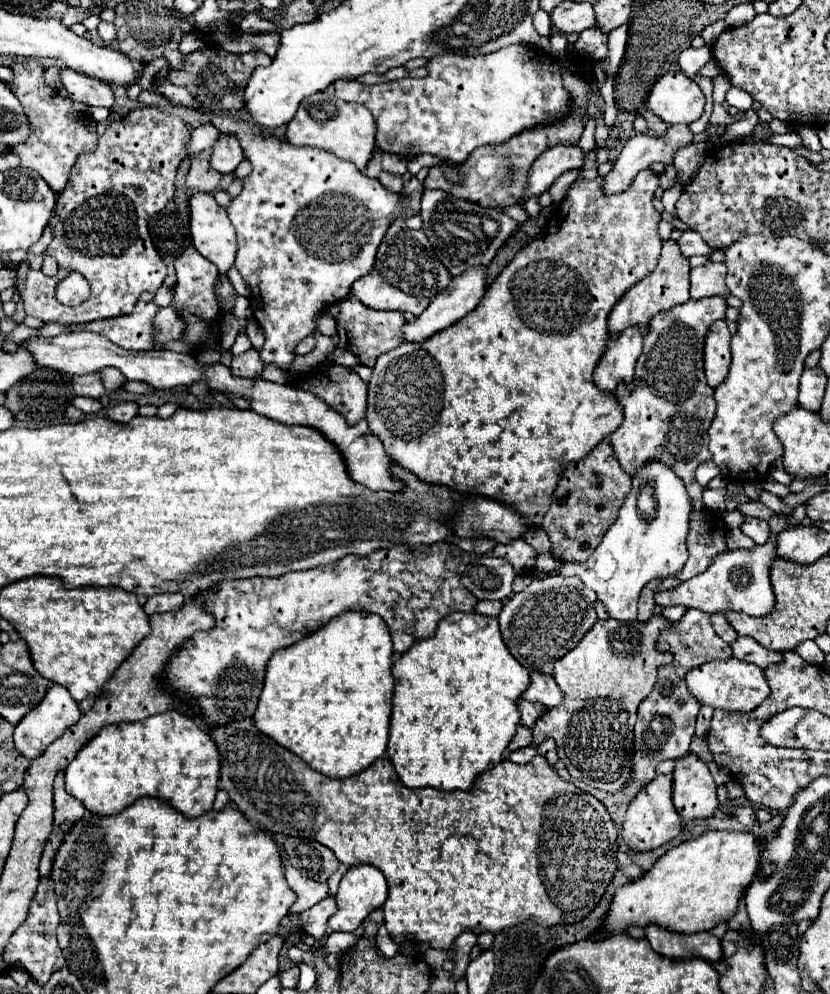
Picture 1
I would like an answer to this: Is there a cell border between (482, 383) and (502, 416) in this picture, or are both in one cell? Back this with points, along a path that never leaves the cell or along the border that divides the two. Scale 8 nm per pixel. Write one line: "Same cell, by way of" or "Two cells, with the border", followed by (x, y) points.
Same cell, by way of (497, 400)

